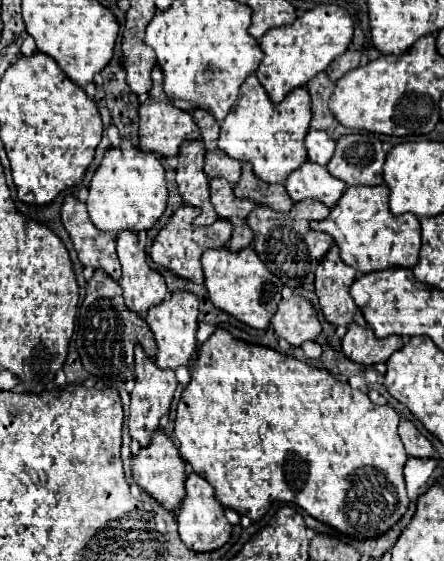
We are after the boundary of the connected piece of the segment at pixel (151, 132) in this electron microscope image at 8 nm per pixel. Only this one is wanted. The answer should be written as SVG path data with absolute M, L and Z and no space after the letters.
M156 66L152 70L152 80L154 80L154 86L148 94L148 100L140 104L140 148L150 152L160 152L162 156L172 156L172 154L178 154L178 148L184 140L200 138L200 132L190 112L174 108L166 98L166 92L162 90L162 68Z

